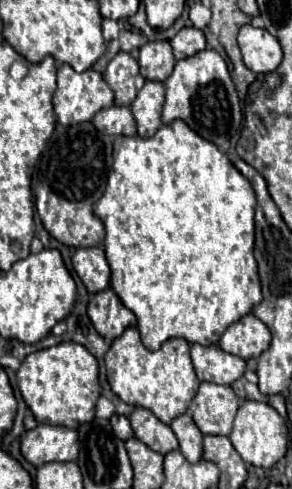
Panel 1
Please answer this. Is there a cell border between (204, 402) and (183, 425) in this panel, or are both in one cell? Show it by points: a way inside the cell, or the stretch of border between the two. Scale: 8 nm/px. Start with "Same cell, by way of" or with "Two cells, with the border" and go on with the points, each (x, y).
Two cells, with the border (187, 412), (187, 415), (190, 415), (193, 418), (195, 425), (199, 427), (199, 431), (201, 431), (201, 433), (204, 436)

